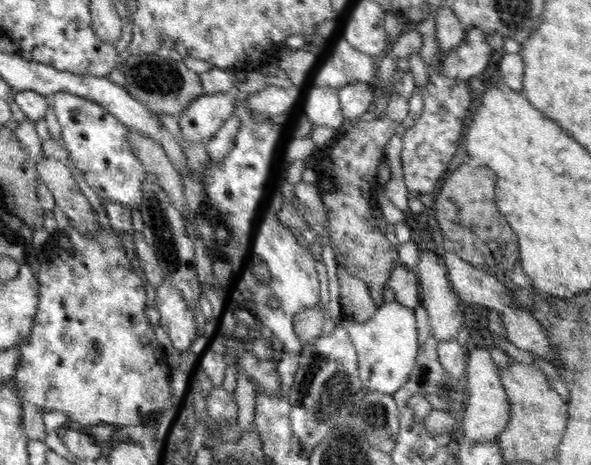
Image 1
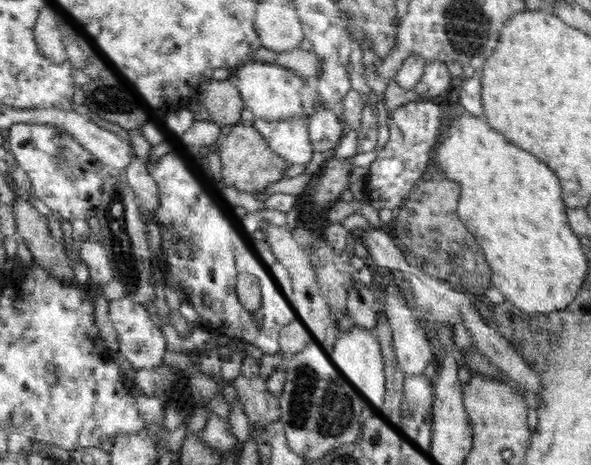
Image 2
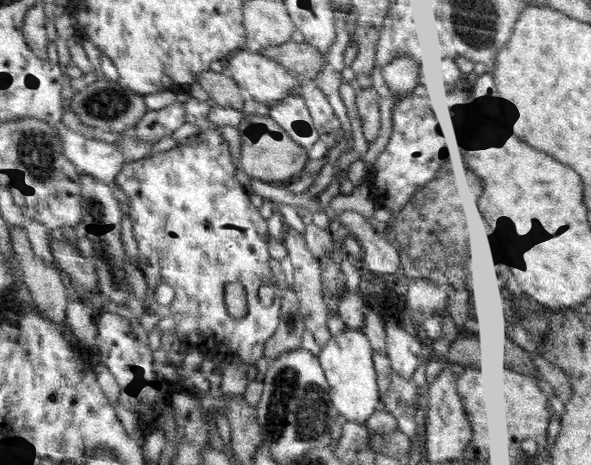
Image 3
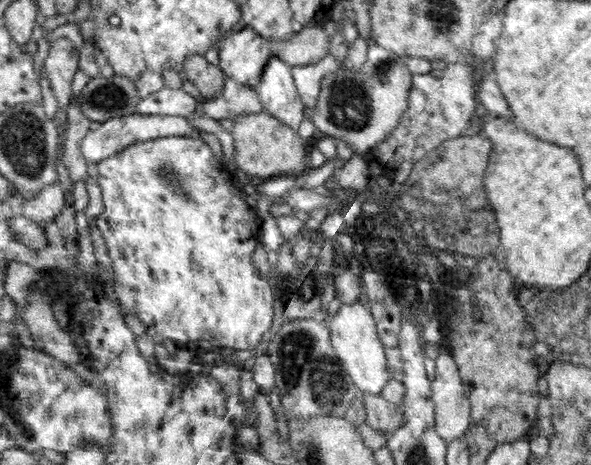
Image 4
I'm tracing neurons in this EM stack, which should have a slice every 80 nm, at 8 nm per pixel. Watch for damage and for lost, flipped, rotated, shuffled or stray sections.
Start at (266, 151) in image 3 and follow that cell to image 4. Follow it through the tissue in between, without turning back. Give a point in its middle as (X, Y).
(264, 147)

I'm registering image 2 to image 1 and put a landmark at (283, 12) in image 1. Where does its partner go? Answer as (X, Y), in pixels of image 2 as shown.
(207, 44)

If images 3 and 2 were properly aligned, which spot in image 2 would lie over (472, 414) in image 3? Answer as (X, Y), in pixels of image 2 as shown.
(469, 422)

